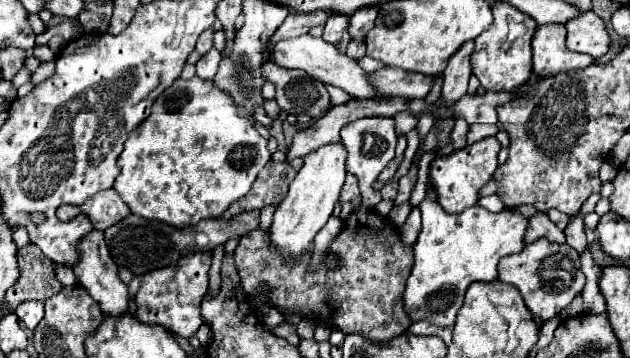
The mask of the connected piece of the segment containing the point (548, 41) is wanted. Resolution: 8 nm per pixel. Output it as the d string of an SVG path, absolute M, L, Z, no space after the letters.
M547 24L539 26L533 38L533 74L535 76L555 76L559 72L581 70L591 66L595 60L585 54L575 54L565 46L565 26Z

